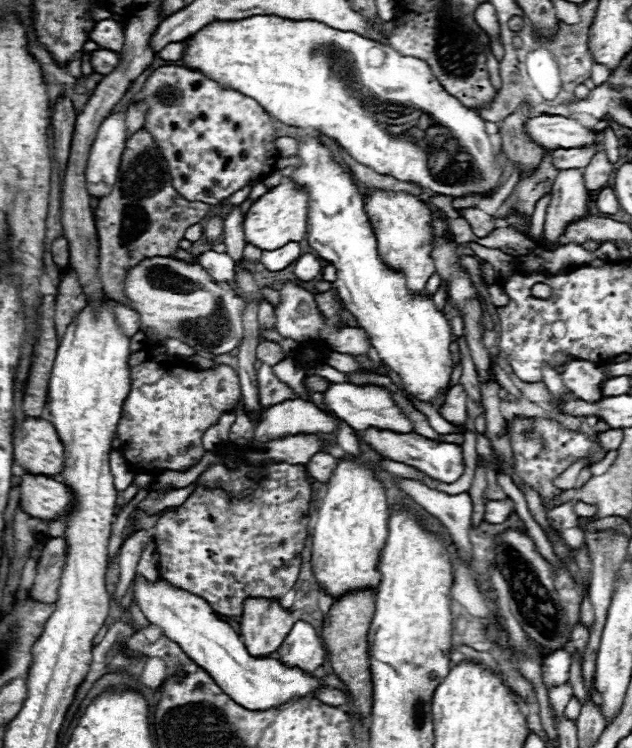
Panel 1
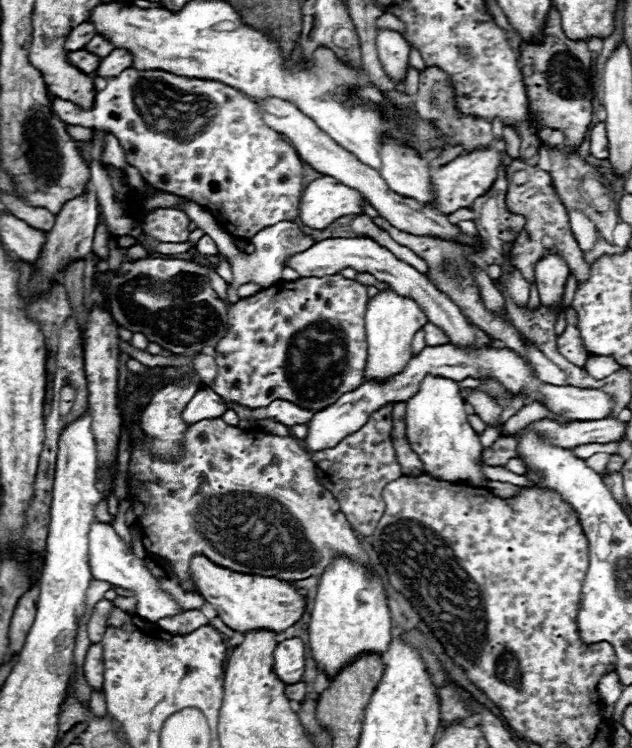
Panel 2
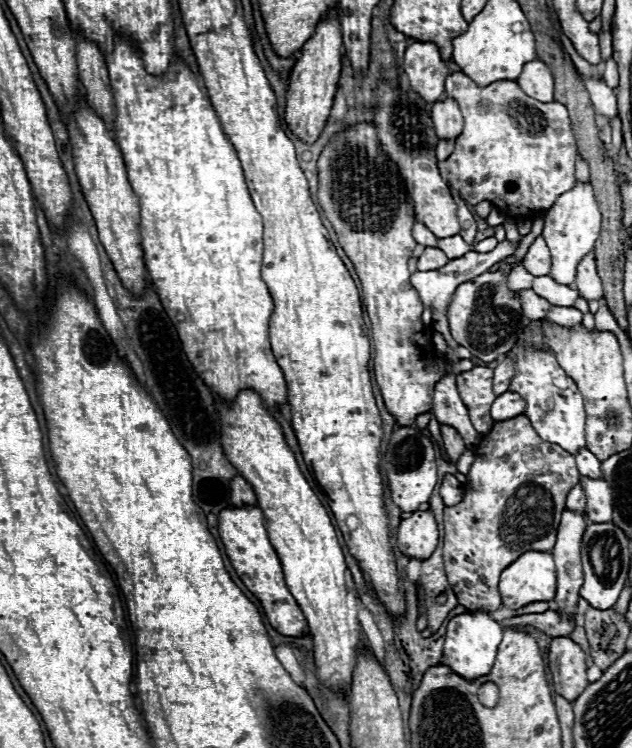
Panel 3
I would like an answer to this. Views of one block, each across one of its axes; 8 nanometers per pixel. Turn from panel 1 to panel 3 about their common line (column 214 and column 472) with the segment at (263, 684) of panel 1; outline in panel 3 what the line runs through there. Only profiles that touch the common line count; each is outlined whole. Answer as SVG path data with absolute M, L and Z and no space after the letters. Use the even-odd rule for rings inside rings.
M466 612L452 618L446 626L446 640L444 640L444 664L466 680L476 680L490 672L498 646L502 642L502 626L490 618L486 612Z

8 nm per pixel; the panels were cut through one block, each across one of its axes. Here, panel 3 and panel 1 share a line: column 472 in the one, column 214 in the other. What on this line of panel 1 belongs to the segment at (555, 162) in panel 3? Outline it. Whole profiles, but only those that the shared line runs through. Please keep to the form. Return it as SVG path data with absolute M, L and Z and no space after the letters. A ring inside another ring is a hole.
M160 66L144 82L140 100L148 104L144 128L154 136L168 164L172 184L190 202L218 204L256 178L276 170L274 118L240 92L222 90L214 80L184 66Z

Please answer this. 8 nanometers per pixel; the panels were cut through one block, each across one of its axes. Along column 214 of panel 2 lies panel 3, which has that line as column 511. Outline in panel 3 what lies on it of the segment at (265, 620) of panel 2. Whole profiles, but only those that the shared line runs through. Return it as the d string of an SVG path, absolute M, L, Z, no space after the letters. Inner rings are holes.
M526 552L500 576L502 606L524 608L532 602L552 600L556 594L554 560L548 552Z

